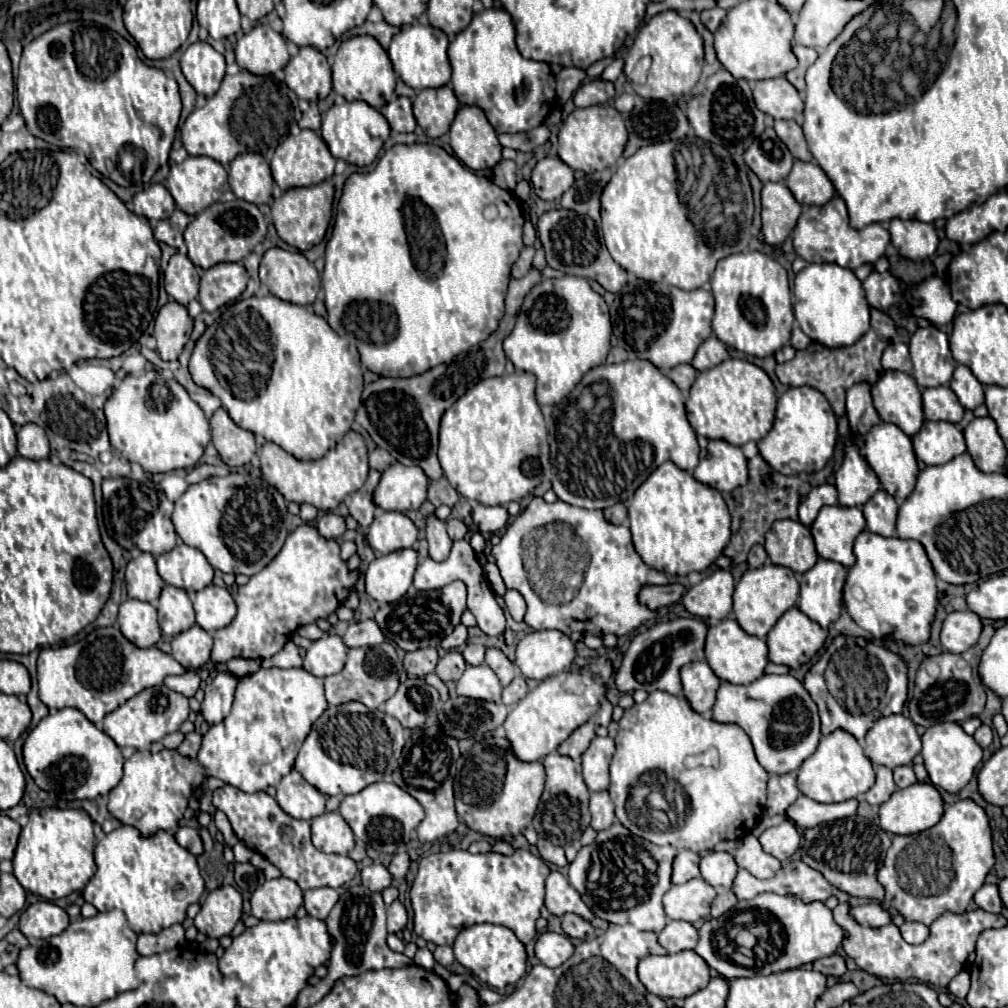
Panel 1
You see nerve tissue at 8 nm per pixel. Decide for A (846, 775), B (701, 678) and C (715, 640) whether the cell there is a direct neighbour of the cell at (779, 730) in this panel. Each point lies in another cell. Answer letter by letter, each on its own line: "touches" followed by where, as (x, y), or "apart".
A: touches (811, 754)
B: touches (715, 698)
C: touches (742, 684)

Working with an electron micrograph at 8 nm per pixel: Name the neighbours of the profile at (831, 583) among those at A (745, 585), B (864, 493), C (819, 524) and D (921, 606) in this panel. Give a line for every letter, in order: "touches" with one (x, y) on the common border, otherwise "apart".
A: touches (798, 594)
B: apart
C: touches (833, 561)
D: touches (842, 589)

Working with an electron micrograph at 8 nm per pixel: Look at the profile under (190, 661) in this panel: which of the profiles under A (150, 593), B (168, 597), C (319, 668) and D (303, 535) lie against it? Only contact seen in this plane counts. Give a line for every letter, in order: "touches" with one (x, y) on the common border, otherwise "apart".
A: apart
B: touches (183, 631)
C: apart
D: touches (212, 646)

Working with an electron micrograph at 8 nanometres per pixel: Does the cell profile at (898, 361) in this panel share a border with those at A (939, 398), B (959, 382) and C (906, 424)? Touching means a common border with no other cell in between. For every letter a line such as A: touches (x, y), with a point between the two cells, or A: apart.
A: apart
B: apart
C: touches (898, 370)

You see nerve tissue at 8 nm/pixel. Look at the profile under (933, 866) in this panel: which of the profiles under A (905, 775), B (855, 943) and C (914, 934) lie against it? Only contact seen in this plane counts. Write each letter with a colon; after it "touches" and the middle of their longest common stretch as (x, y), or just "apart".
A: apart
B: touches (950, 912)
C: touches (917, 921)

